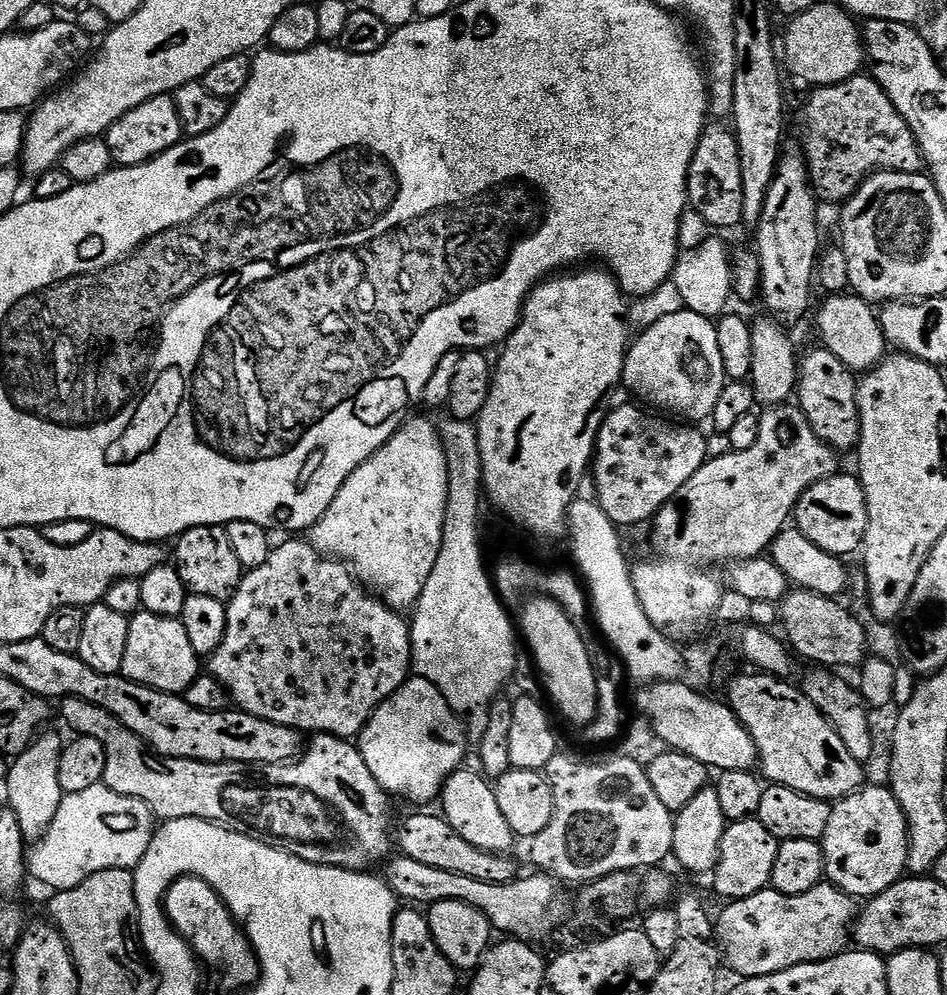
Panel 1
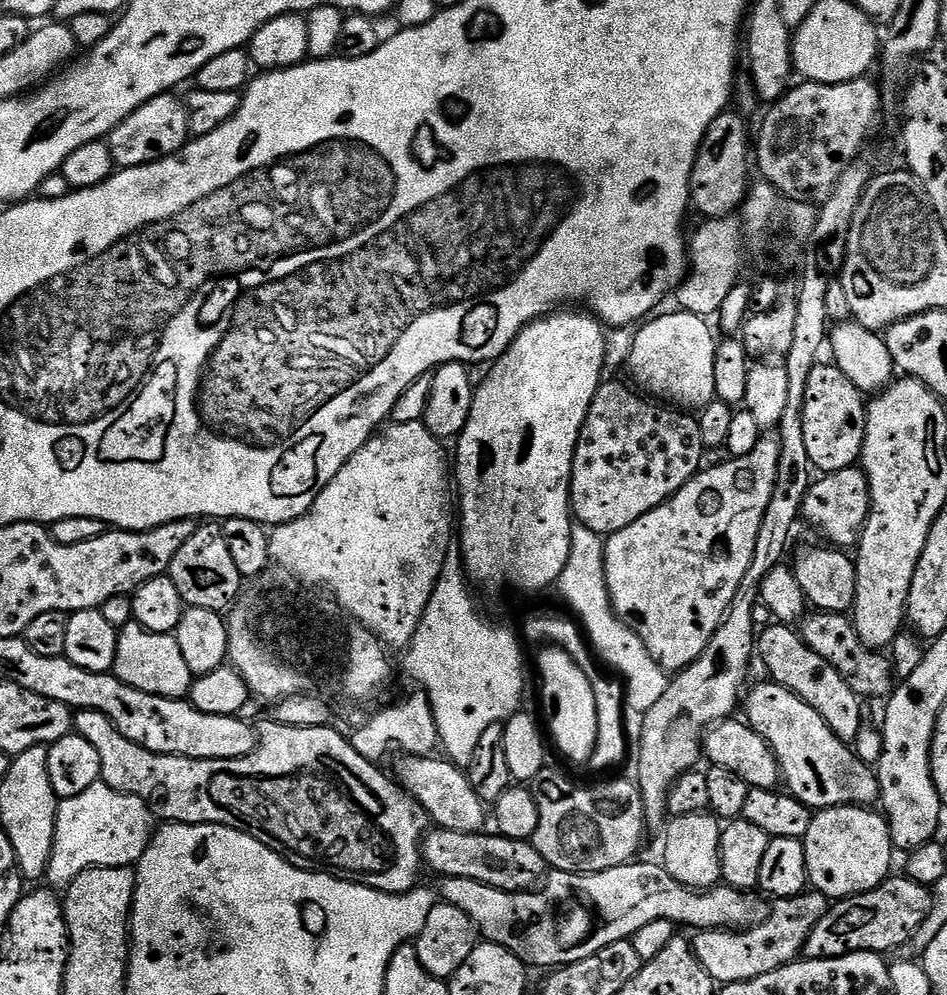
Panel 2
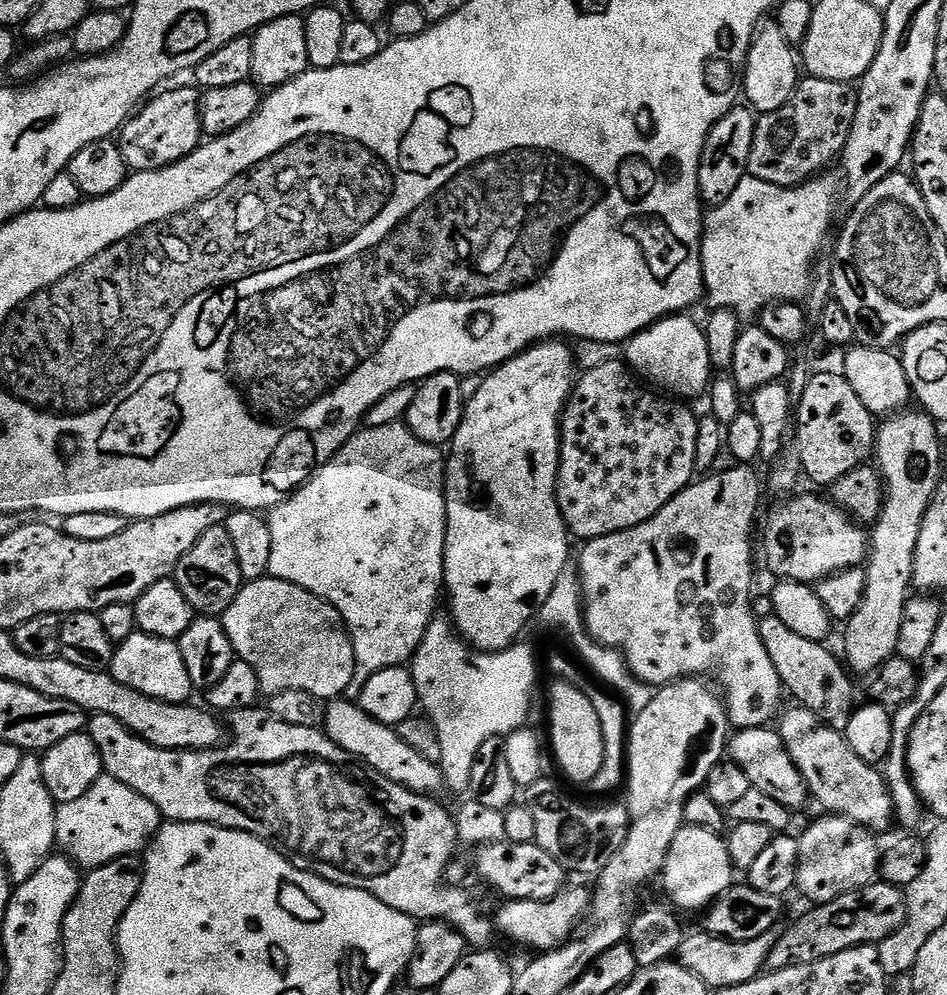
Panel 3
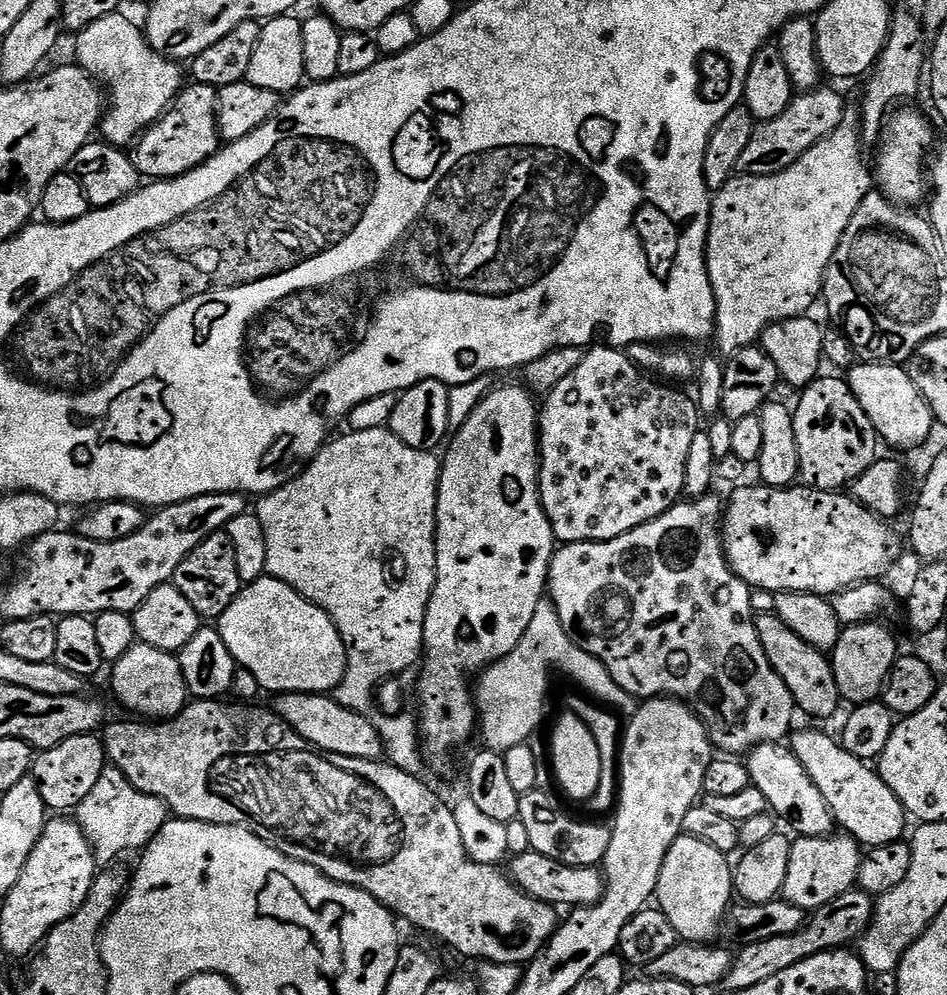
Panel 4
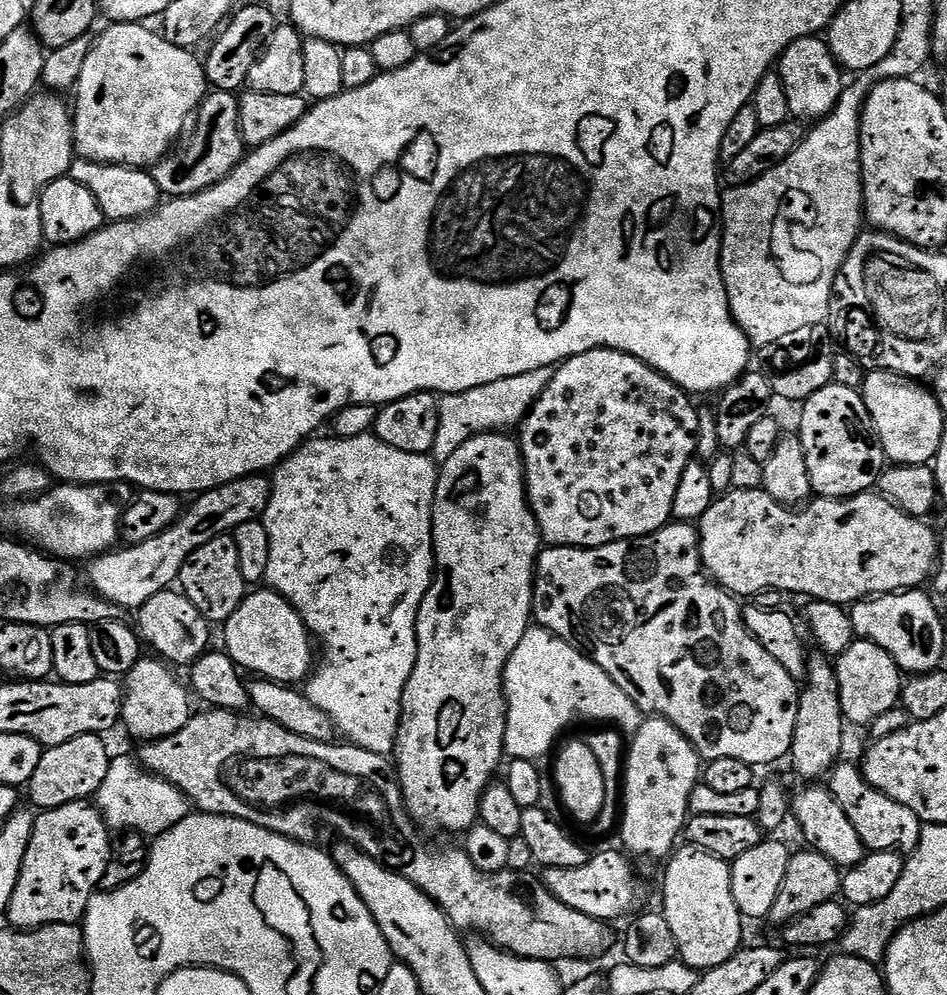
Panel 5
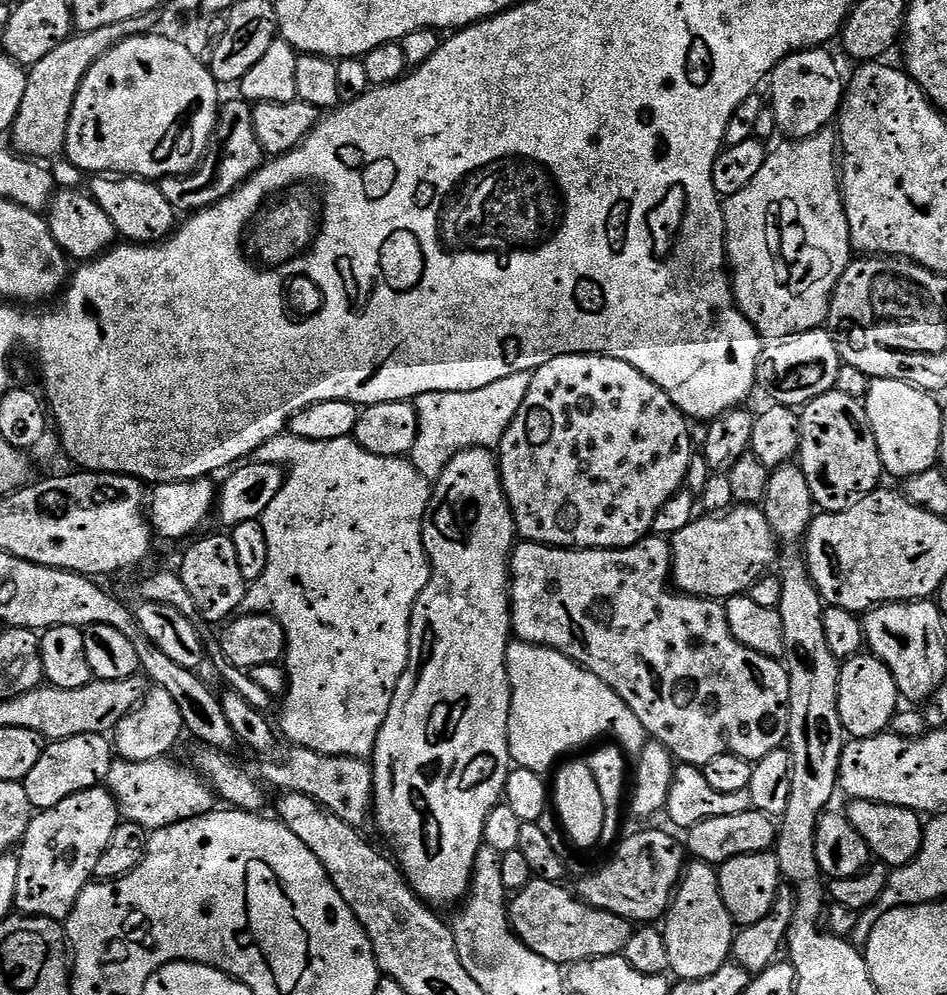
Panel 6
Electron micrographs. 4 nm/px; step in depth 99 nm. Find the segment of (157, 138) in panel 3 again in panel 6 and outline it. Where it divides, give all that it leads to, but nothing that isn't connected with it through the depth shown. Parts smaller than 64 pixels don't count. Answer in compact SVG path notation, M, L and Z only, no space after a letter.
M235 99L223 105L222 115L218 120L218 132L219 135L224 135L224 145L221 148L211 149L210 156L216 161L212 161L211 158L205 159L195 171L185 175L183 179L170 176L166 180L159 181L162 194L171 202L173 208L177 210L185 208L185 213L188 214L211 208L212 205L231 196L248 177L260 171L266 154L260 148L258 138L254 134L252 113L243 99Z

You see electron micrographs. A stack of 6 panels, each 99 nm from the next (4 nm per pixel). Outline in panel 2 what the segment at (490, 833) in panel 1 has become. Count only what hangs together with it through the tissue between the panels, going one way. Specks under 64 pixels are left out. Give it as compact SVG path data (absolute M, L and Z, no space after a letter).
M405 755L401 759L404 761L394 771L395 779L408 795L428 811L428 819L433 825L449 828L451 832L480 832L486 811L484 801L478 798L474 786L457 765L447 758L436 759L435 755Z

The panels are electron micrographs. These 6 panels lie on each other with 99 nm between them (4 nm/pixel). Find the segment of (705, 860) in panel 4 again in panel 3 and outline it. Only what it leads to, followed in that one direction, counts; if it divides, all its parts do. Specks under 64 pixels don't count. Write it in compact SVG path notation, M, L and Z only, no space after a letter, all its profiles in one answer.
M685 826L678 830L666 854L662 881L669 898L677 904L675 907L681 913L707 909L722 893L733 887L732 875L734 869L728 854L728 842L720 832L698 826Z

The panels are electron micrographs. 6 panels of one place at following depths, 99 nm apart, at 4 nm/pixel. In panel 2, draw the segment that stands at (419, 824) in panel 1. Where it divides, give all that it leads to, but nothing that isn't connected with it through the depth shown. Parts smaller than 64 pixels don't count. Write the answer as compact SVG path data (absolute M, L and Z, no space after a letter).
M433 827L424 837L422 860L441 877L457 876L482 882L507 892L535 889L545 879L546 865L542 854L526 840L511 840L499 834L484 836L480 832L451 832L449 828Z

